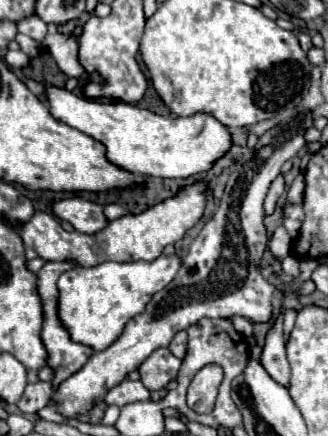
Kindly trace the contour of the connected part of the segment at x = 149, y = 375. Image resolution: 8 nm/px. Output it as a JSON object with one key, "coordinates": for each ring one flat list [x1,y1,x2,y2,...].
{"coordinates":[[158,348,140,364,140,382,152,392,164,390,168,382,178,376,180,366,182,360,176,358,168,348]]}

